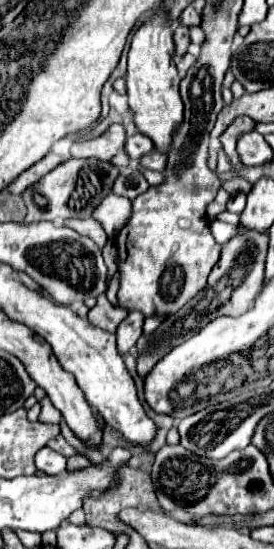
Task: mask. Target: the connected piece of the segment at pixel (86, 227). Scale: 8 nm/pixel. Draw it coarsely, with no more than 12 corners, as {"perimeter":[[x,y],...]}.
{"perimeter":[[67,219],[63,225],[93,239],[99,247],[107,241],[95,219]]}

